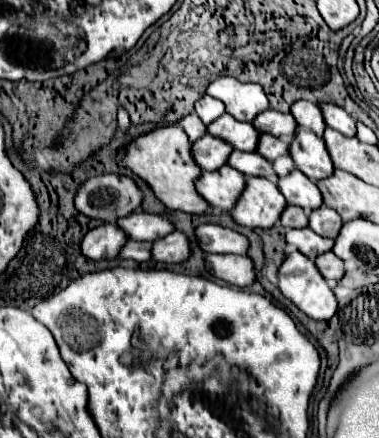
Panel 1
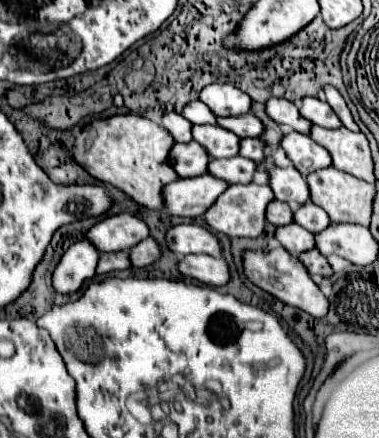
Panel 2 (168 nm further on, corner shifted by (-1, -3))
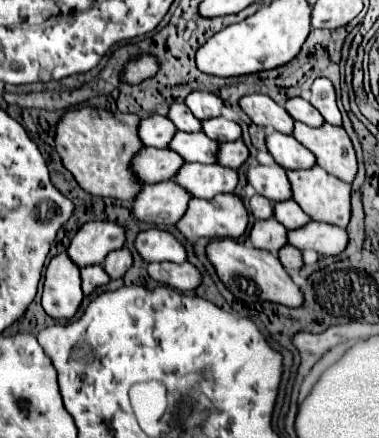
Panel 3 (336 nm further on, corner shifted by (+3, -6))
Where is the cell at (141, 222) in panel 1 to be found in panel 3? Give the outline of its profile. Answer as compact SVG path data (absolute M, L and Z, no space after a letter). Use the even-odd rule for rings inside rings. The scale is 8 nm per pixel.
M94 221L78 229L68 247L68 255L70 259L76 261L78 267L102 265L110 251L122 249L124 245L126 245L124 227L112 221Z

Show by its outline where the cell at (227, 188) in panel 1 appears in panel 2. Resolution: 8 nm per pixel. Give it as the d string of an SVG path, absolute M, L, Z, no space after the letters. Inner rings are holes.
M210 174L180 178L164 186L164 212L170 216L198 218L226 188L228 184L224 180L212 178Z

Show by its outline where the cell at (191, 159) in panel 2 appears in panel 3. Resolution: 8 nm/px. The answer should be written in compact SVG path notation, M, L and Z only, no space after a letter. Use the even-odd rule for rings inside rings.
M144 147L140 155L136 155L136 173L144 183L160 183L160 181L170 181L172 175L180 171L184 165L184 159L176 153L166 149L156 149L156 147Z

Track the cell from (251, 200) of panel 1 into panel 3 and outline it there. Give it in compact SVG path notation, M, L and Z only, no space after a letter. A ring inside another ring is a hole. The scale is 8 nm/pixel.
M222 193L222 195L216 195L214 199L192 199L188 205L188 211L184 213L184 219L180 219L176 227L188 239L200 239L200 237L240 239L248 231L248 219L250 219L250 211L248 211L246 199L242 199L236 193Z

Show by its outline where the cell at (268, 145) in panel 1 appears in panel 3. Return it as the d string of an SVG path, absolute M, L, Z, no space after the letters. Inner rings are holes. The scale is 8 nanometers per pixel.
M242 139L230 141L230 143L220 143L218 163L222 163L224 167L238 169L248 159L248 155L250 155L250 151L248 151L248 147L244 145Z

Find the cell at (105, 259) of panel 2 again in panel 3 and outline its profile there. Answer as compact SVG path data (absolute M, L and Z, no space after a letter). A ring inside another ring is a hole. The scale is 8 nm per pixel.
M88 265L88 267L82 267L80 271L82 271L84 295L90 295L94 289L98 289L110 281L110 277L106 275L102 265Z

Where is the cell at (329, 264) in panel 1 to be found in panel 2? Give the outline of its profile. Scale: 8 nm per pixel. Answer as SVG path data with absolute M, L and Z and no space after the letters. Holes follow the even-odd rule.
M312 248L308 252L302 252L298 258L306 266L310 276L330 276L332 274L332 268L330 268L328 260L316 248Z

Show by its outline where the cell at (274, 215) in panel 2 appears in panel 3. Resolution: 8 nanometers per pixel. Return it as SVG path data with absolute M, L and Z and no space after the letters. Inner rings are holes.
M254 195L254 197L250 197L248 205L250 205L252 215L254 215L256 219L270 219L270 217L274 217L274 211L272 211L272 201L264 199L262 195Z

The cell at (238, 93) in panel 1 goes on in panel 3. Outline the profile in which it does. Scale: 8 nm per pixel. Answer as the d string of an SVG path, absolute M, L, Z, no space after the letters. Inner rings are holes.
M194 91L186 97L186 105L192 109L192 113L204 121L204 119L212 119L212 117L218 117L222 107L224 107L224 101L216 95L216 93L210 93L210 91Z

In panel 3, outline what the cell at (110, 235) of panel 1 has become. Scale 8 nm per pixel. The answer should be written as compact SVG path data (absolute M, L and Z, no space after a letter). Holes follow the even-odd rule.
M68 253L56 255L44 275L42 307L54 319L70 319L84 299L80 267Z

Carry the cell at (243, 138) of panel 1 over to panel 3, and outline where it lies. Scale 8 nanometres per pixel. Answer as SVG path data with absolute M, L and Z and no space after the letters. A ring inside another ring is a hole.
M178 131L178 135L174 135L170 147L178 155L182 155L184 161L216 163L216 155L218 155L220 143L210 139L202 131L200 133L180 133Z

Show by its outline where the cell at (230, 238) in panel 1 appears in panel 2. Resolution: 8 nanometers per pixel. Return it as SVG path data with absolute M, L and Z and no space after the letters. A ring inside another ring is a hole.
M178 224L168 228L166 244L178 256L188 254L208 254L216 258L222 256L218 238L212 236L206 228L200 228L196 224Z

